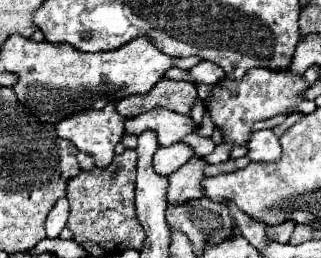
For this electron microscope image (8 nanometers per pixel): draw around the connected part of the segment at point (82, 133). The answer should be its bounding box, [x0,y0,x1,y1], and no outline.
[54,103,124,167]

